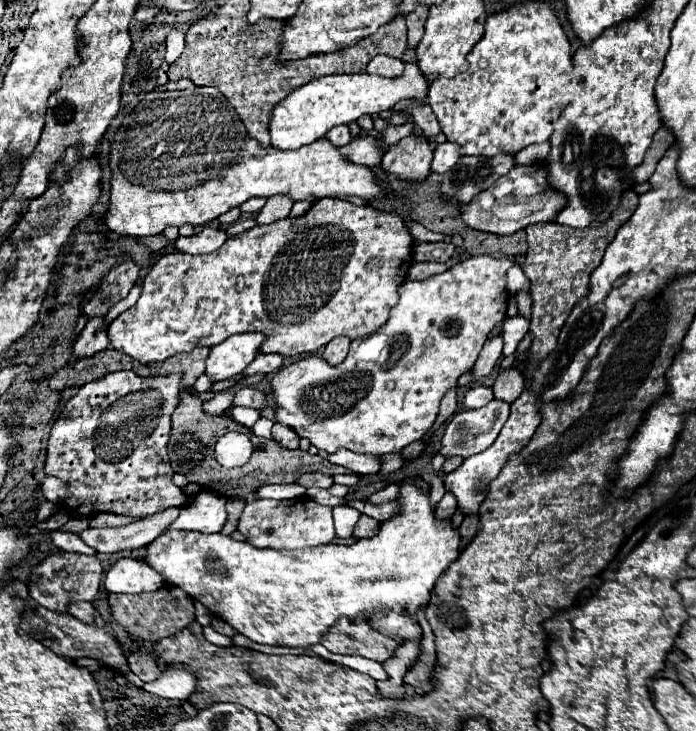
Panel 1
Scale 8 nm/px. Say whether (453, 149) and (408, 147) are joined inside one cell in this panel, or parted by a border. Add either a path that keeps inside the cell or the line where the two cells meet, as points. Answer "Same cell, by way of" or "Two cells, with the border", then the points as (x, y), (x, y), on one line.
Two cells, with the border (431, 173), (434, 144)

